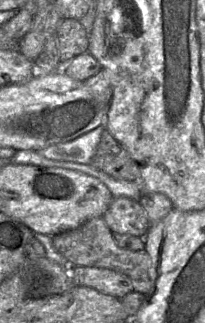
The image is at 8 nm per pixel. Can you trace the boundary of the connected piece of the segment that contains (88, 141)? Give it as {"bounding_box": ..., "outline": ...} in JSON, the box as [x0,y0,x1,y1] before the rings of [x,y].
{"bounding_box":[38,125,105,164],"outline":[[[101,125],[74,140],[48,146],[38,152],[51,160],[89,164],[96,152],[104,128],[105,126]]]}

